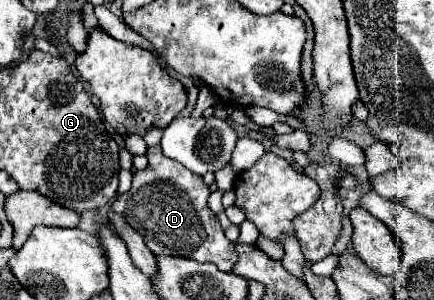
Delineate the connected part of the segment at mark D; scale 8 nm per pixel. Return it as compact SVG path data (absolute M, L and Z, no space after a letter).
M152 146L146 150L146 158L148 158L148 166L142 172L134 174L132 180L132 188L118 196L112 202L112 208L122 214L128 224L132 224L142 236L146 246L154 252L154 254L172 254L172 256L182 256L182 258L192 258L198 262L212 262L216 264L220 270L230 272L234 262L236 262L236 250L234 244L224 236L222 226L218 222L218 216L208 208L208 196L210 196L210 188L204 182L202 176L196 176L194 172L188 172L182 164L176 164L174 160L168 160L162 152L160 146Z

